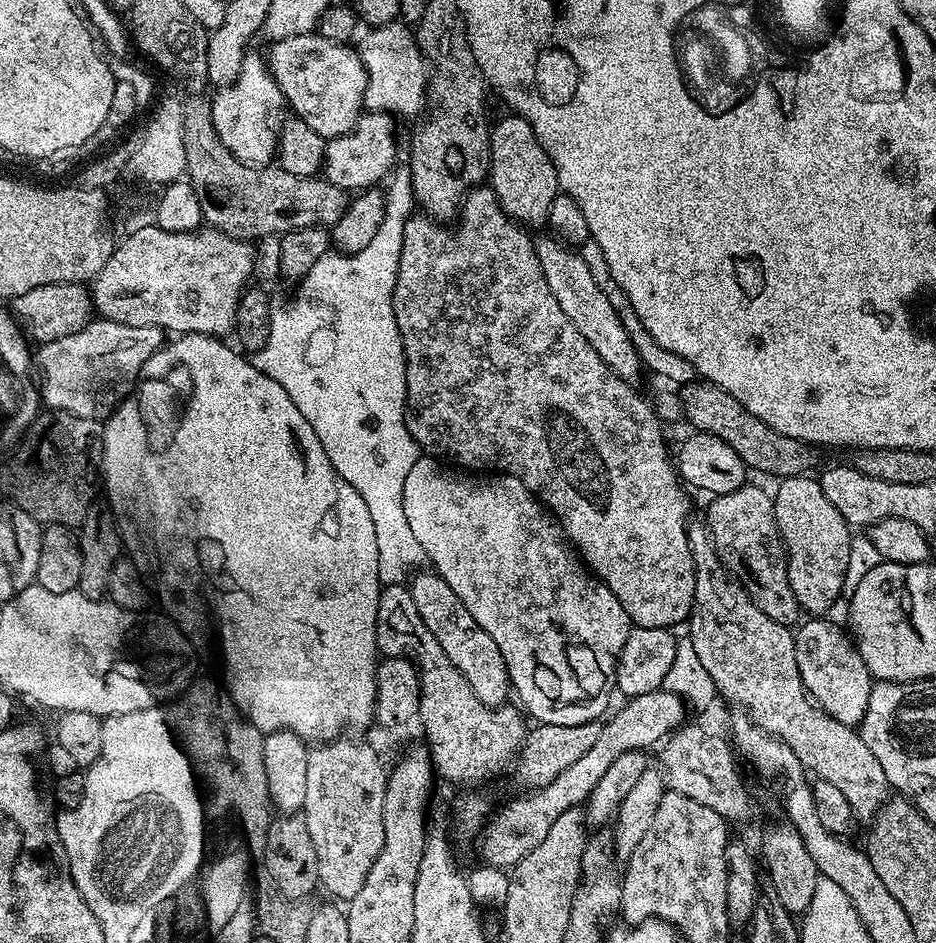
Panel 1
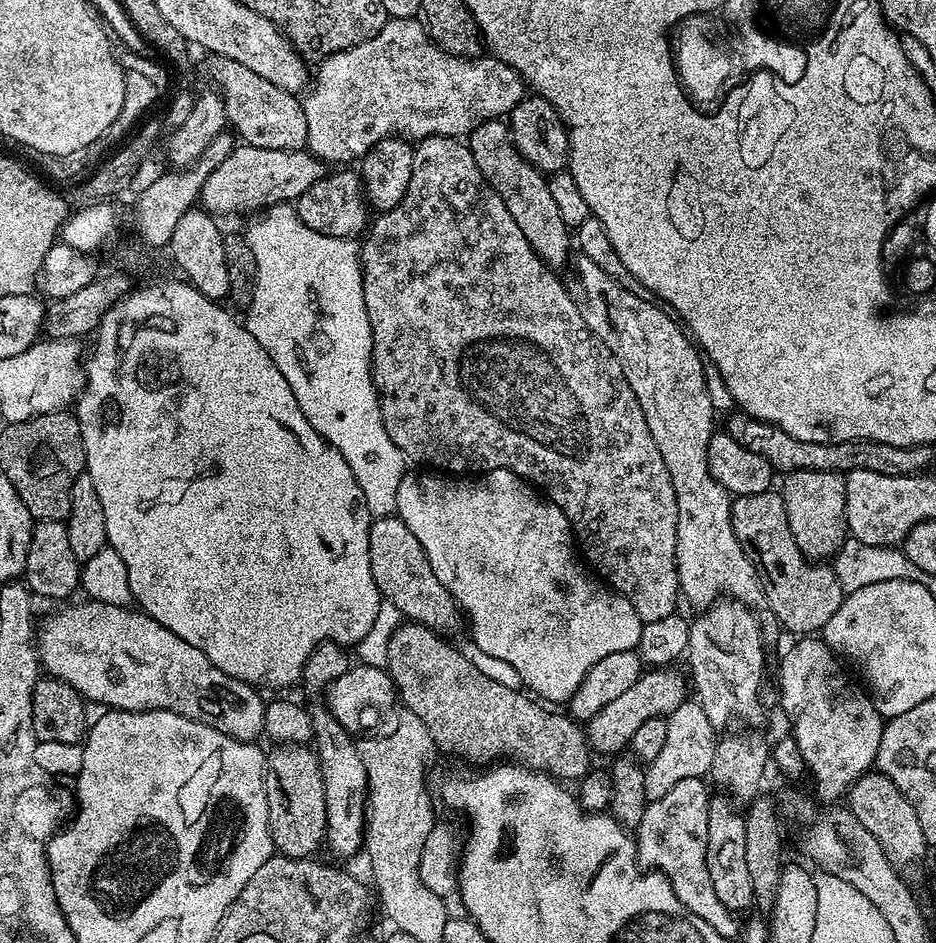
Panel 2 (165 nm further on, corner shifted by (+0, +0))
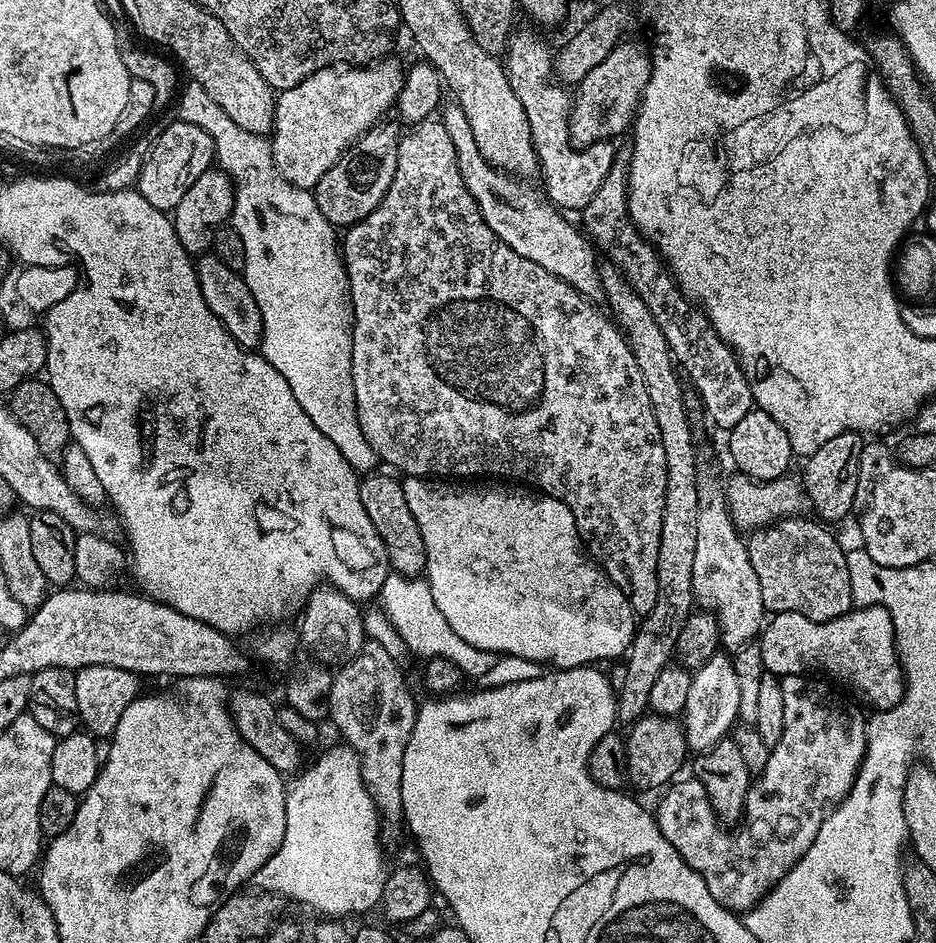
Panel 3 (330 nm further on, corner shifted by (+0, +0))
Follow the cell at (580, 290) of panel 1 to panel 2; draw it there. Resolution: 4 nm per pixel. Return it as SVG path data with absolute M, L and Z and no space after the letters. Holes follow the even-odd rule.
M503 119L486 120L478 125L466 137L468 149L474 154L474 162L478 162L478 170L486 178L493 190L506 202L506 210L510 210L510 218L518 222L518 230L526 234L526 242L535 250L536 255L553 270L568 260L568 251L573 251L574 236L566 222L562 222L562 214L554 197L550 194L548 176L536 169L518 150L512 141L512 132Z

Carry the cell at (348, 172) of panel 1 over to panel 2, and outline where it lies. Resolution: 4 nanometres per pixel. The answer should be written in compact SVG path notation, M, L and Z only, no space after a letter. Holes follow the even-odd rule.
M241 143L239 146L233 147L228 157L208 174L205 185L201 188L198 204L209 215L217 218L240 216L243 212L256 214L269 208L271 204L294 202L302 194L306 194L306 190L310 190L310 186L314 186L314 182L318 182L324 175L326 175L325 161L320 160L304 148L298 150L262 150L262 146L250 146Z

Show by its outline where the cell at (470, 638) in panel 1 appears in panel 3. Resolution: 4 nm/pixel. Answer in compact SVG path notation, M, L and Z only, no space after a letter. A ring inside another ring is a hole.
M368 474L361 479L362 506L366 506L366 514L370 514L370 522L374 522L386 546L391 571L403 573L407 577L419 577L428 567L426 546L422 542L422 530L418 522L414 522L414 514L410 514L410 506L406 506L403 483L395 475L392 475L393 477L380 475Z

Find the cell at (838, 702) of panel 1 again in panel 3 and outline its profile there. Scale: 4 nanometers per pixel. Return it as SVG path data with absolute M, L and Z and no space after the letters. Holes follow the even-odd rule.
M808 674L785 676L781 679L786 726L782 730L782 738L770 749L762 773L764 800L749 799L744 808L742 823L735 829L736 836L731 836L728 833L731 831L716 817L716 811L710 806L710 798L706 794L706 786L702 786L702 782L694 778L680 778L667 785L663 789L664 797L661 798L660 805L654 808L658 830L662 830L666 842L670 842L674 850L678 850L685 864L702 874L702 882L706 882L706 887L710 889L710 894L714 894L716 901L723 908L731 908L737 914L756 907L760 899L803 858L806 850L810 850L830 809L848 795L860 773L860 764L868 745L865 713L860 713L850 701L843 700L831 688L831 683L828 685L823 682L828 683Z

